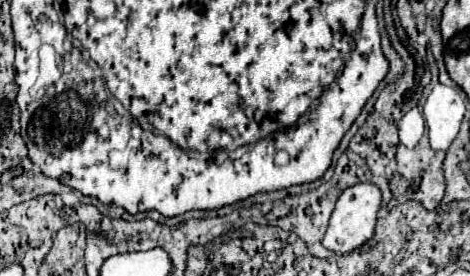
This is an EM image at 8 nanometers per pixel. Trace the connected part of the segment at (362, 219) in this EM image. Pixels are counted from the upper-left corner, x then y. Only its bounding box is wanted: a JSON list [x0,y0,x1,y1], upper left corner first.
[322,183,382,253]

